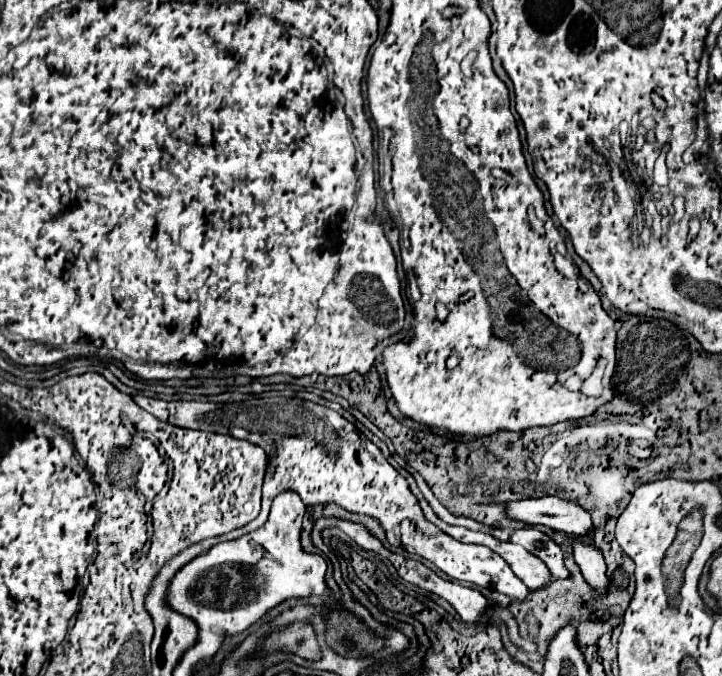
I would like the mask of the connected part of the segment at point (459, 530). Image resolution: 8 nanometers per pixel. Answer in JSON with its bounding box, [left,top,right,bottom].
[410,481,552,589]

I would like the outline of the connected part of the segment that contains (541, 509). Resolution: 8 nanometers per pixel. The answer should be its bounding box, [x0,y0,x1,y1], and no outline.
[504,495,592,535]

